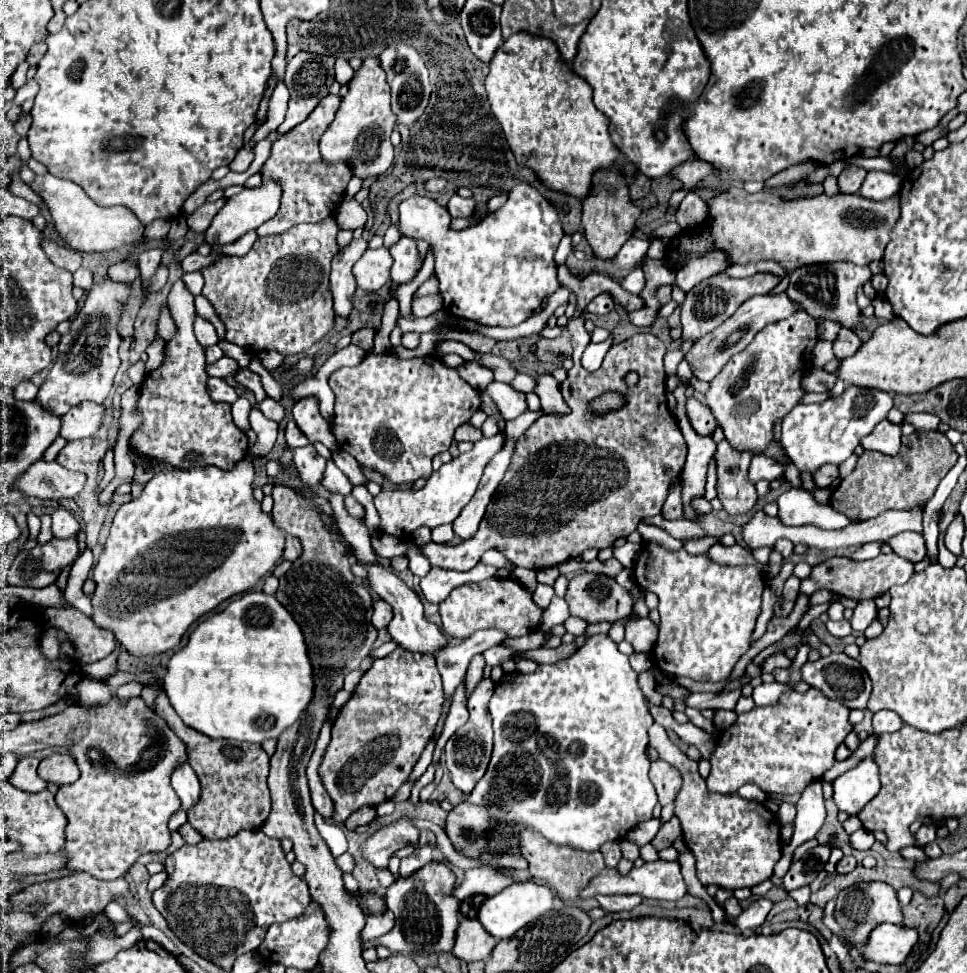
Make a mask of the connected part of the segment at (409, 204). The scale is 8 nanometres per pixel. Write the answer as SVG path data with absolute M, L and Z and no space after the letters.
M517 184L505 206L497 212L489 214L481 222L471 228L453 232L449 230L451 216L447 208L439 206L435 200L427 196L411 196L401 202L401 234L413 240L427 240L435 252L435 274L439 278L443 310L453 316L473 320L485 326L517 326L537 310L543 308L545 300L559 288L557 280L557 264L553 262L553 254L563 238L563 230L559 224L559 212L529 184Z

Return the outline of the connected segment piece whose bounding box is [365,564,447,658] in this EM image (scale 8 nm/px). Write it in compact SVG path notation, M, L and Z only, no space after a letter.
M367 564L365 566L367 572L369 572L369 584L373 588L373 592L383 598L385 602L389 602L395 610L395 618L391 620L391 624L387 626L391 638L401 646L401 648L407 648L409 652L419 652L419 654L429 654L429 656L437 656L439 650L443 650L447 646L447 636L441 632L441 628L433 622L429 622L425 616L423 616L423 604L419 600L419 596L407 588L389 568L381 566L381 564Z

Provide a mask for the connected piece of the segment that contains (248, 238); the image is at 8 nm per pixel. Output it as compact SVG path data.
M251 230L251 232L247 232L245 236L241 236L235 244L219 246L219 248L215 248L215 250L221 250L221 252L227 254L227 256L245 256L245 254L251 250L251 246L255 244L255 240L257 240L257 234Z

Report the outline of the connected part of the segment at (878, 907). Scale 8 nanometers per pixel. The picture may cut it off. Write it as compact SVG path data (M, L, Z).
M885 882L853 884L845 890L841 890L835 902L837 902L835 920L839 920L839 924L843 924L843 928L847 928L847 940L851 940L851 946L853 944L863 944L863 940L867 938L867 932L871 932L871 928L875 928L875 924L883 924L883 922L901 924L903 922L901 904L897 900L897 894Z

